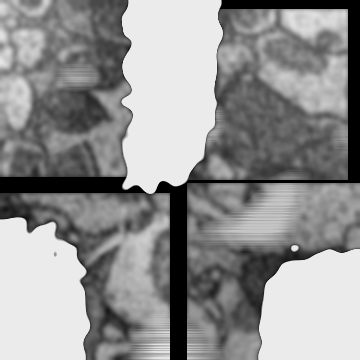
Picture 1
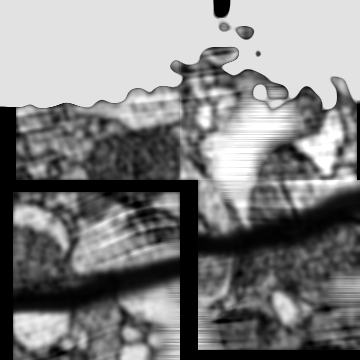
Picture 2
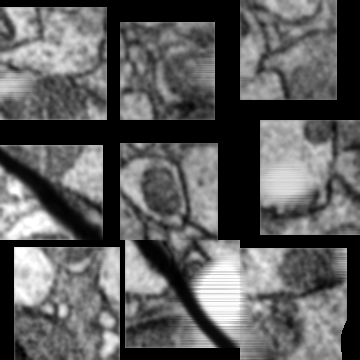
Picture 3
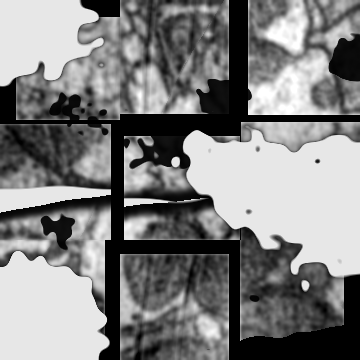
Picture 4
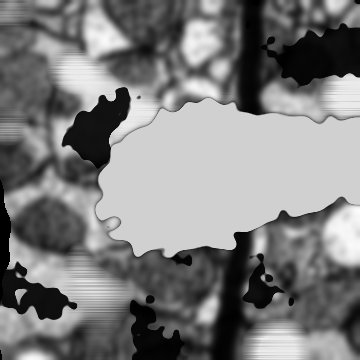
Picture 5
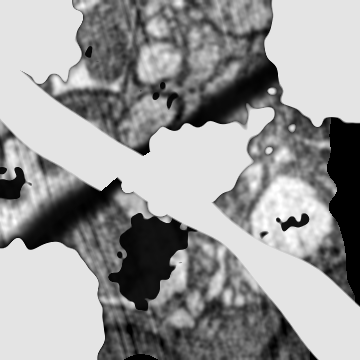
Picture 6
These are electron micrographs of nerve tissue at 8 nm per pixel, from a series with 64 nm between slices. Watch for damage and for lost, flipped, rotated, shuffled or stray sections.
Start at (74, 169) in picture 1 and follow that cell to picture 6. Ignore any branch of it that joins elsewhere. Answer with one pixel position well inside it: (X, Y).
(136, 132)

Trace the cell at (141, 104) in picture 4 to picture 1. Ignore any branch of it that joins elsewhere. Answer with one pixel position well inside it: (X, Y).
(14, 96)

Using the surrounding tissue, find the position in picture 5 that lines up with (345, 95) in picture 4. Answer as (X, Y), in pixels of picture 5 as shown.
(44, 109)

